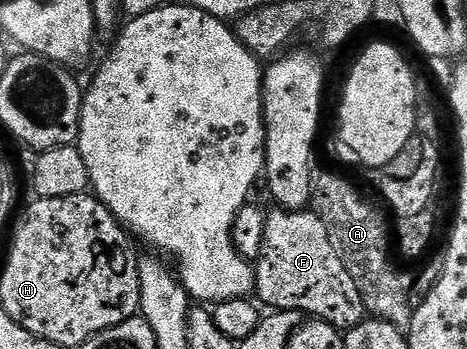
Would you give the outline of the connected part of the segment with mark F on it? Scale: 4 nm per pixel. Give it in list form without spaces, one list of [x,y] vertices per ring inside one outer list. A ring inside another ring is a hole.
[[[279,207],[273,210],[273,213],[267,214],[260,255],[254,265],[256,271],[254,293],[257,298],[260,296],[259,304],[269,305],[267,308],[272,311],[297,309],[302,315],[328,322],[339,331],[353,329],[356,324],[365,320],[366,310],[362,303],[362,295],[354,279],[350,279],[350,271],[346,271],[338,251],[334,251],[330,235],[320,216],[315,211],[289,211]]]

